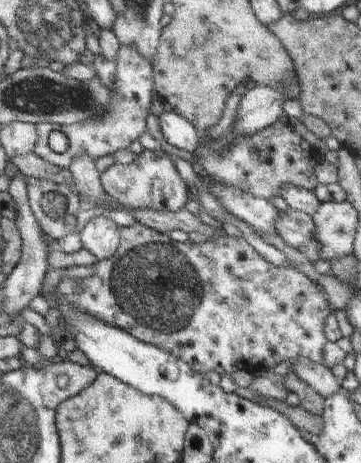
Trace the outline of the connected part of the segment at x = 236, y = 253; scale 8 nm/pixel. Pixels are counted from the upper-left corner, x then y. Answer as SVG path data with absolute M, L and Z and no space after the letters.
M139 222L127 227L120 227L118 233L119 245L115 249L115 253L107 259L97 260L97 263L93 264L93 274L83 278L83 281L79 283L79 287L77 287L79 291L70 293L65 297L71 303L71 307L77 307L79 311L83 311L83 315L94 316L95 319L102 320L103 323L121 328L133 339L152 345L180 359L191 367L191 371L197 371L197 373L204 374L206 371L215 371L221 376L236 371L245 371L251 374L255 369L273 368L278 363L295 356L305 357L323 366L323 345L328 342L323 335L323 328L325 317L331 312L328 307L329 303L323 294L323 290L294 267L275 267L271 265L258 253L255 253L253 247L241 236L211 237L211 239L205 239L200 244L191 240L176 242L170 240L167 233L159 233L141 225Z

